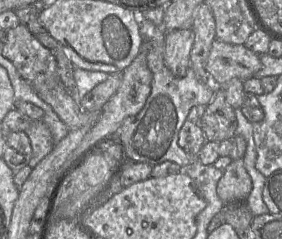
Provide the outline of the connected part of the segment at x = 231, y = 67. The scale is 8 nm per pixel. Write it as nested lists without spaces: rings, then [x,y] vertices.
[[[215,39],[209,53],[206,70],[213,85],[224,85],[231,79],[242,81],[255,77],[261,69],[260,55],[244,45],[234,45]]]

